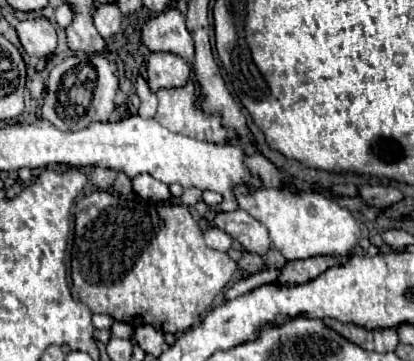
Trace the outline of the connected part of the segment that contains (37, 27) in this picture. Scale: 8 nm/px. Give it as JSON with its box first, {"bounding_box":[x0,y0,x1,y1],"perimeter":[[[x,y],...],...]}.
{"bounding_box":[16,18,56,56],"perimeter":[[[28,18],[18,22],[16,32],[28,54],[50,56],[56,48],[56,32],[46,18]]]}

